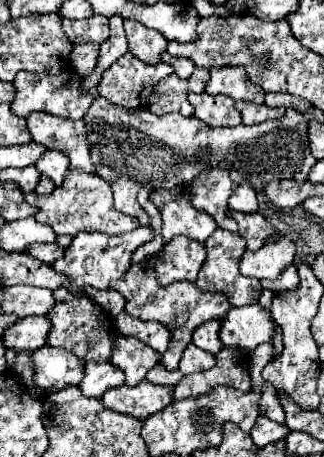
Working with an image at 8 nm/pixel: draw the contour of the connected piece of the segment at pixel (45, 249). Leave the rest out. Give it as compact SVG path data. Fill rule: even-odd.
M36 244L36 246L30 246L28 248L28 254L30 256L38 258L40 262L44 262L48 266L52 266L58 258L62 258L64 252L66 250L62 246L58 246L58 244Z

